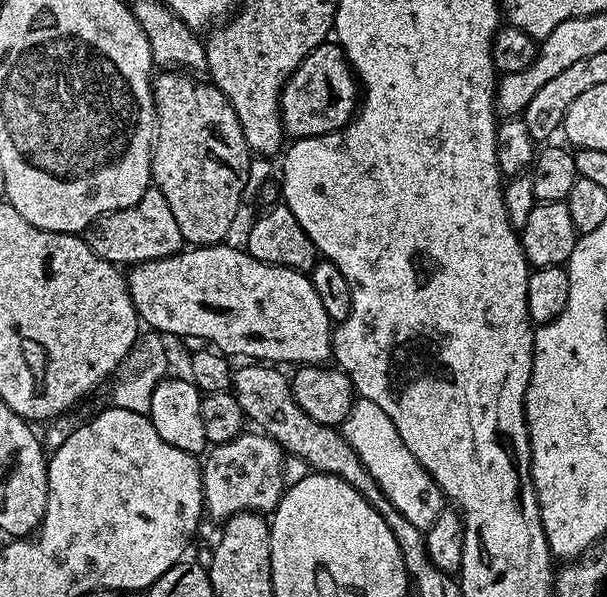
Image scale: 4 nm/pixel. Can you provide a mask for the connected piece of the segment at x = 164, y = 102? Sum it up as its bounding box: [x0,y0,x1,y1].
[152,70,251,245]

